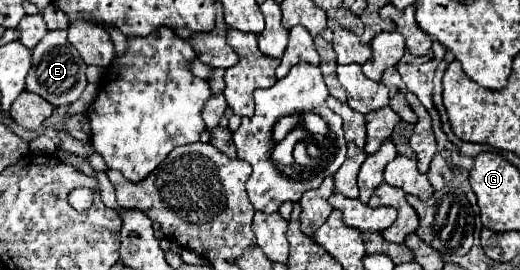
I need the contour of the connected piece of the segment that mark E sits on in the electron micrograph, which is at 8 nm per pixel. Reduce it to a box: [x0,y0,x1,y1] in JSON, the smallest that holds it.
[25,30,87,106]

